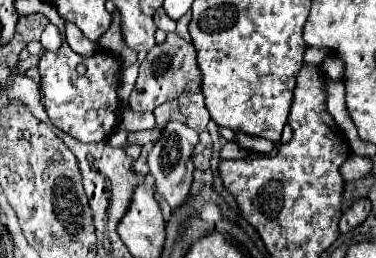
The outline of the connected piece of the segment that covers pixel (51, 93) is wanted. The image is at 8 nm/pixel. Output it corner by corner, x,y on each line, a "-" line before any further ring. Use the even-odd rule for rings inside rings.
68,44
58,52
44,52
40,58
40,94
52,124
82,142
106,142
120,120
120,60
112,52
98,52
92,58
82,58
-
76,64
86,66
86,74
76,74

